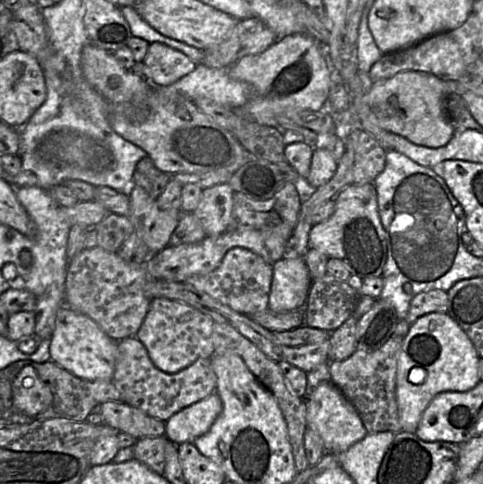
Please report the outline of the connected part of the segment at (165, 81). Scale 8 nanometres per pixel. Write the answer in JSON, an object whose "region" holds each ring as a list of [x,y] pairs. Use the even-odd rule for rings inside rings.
{"region":[[[160,42],[149,44],[143,63],[156,87],[172,85],[191,73],[197,65],[182,52]]]}

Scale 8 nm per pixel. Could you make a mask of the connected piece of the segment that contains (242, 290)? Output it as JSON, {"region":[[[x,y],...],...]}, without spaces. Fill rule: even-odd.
{"region":[[[236,247],[225,254],[214,271],[205,275],[191,276],[185,280],[185,283],[234,311],[251,316],[268,309],[272,272],[273,266],[261,256],[247,249]]]}

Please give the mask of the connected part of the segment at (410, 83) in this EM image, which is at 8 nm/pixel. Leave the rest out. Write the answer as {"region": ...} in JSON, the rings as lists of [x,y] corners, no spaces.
{"region":[[[401,71],[394,76],[374,82],[363,101],[369,110],[369,121],[382,129],[400,135],[414,144],[439,148],[445,146],[455,134],[456,128],[444,111],[446,83],[435,75],[421,71]]]}

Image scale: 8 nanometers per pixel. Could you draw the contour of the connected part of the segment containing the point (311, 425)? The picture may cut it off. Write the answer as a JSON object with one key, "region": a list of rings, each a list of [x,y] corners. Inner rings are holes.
{"region":[[[331,381],[320,383],[303,399],[306,406],[307,428],[319,435],[326,452],[346,451],[368,434],[355,407]]]}

